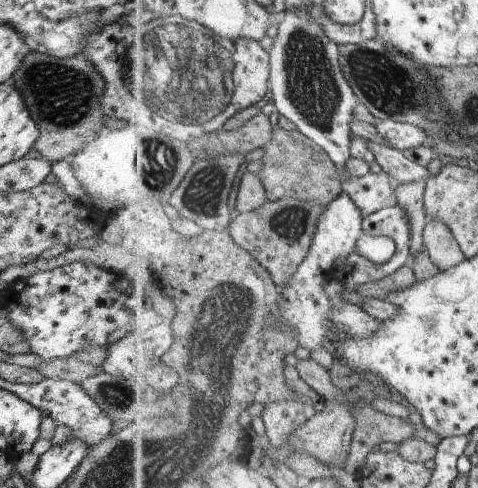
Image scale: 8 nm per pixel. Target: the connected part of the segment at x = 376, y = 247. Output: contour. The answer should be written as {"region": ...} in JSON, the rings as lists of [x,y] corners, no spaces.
{"region":[[[342,191],[333,202],[326,206],[324,213],[320,216],[309,254],[299,265],[297,275],[292,278],[287,287],[279,291],[281,294],[279,311],[283,322],[286,321],[299,332],[300,344],[305,348],[318,348],[325,338],[335,336],[331,322],[335,300],[329,299],[329,296],[323,292],[323,284],[334,274],[333,260],[340,256],[348,260],[355,252],[361,252],[371,262],[386,262],[396,253],[397,245],[393,239],[364,233],[364,217],[362,210],[350,194]]]}

